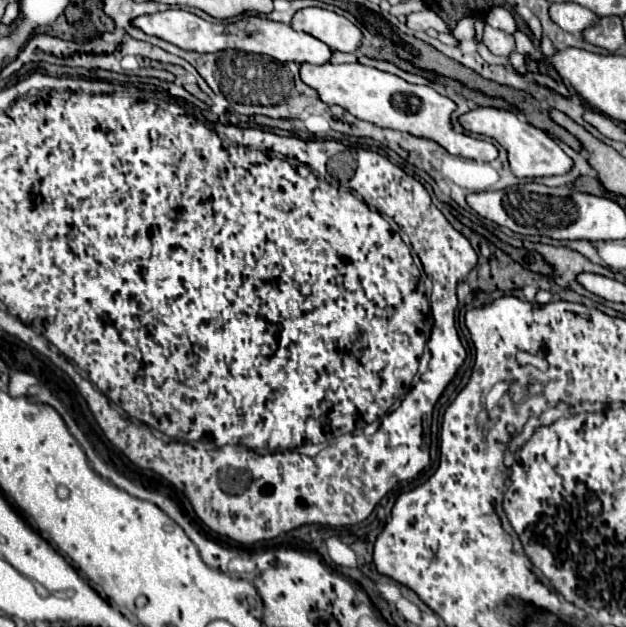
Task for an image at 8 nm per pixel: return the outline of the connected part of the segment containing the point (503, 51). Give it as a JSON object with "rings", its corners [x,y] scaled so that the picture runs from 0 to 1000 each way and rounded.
{"rings":[[[781,38],[775,41],[775,51],[772,51],[772,70],[794,89],[816,89],[823,83],[819,57],[804,48],[784,45]]]}

